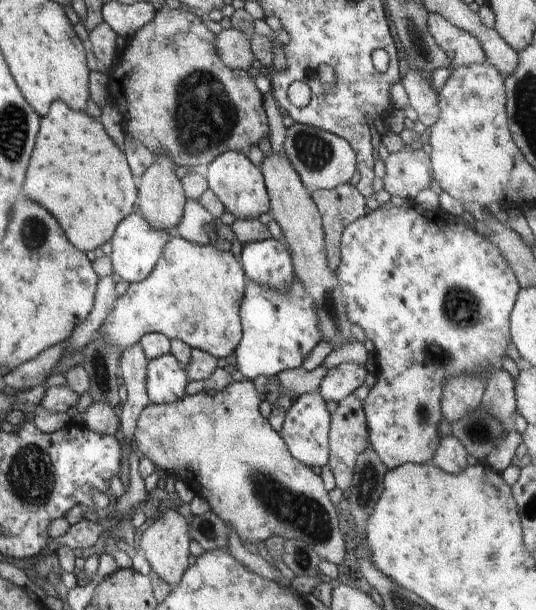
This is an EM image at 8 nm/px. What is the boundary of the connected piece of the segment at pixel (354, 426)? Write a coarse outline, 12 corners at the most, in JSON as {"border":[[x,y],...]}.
{"border":[[339,400],[331,414],[328,466],[348,492],[368,444],[363,401]]}

